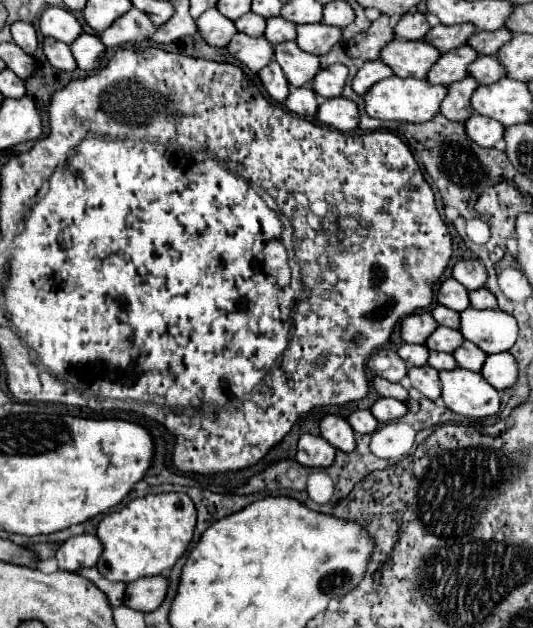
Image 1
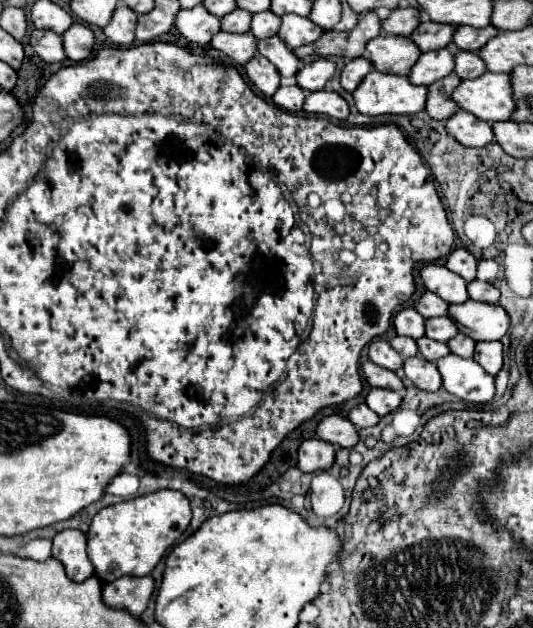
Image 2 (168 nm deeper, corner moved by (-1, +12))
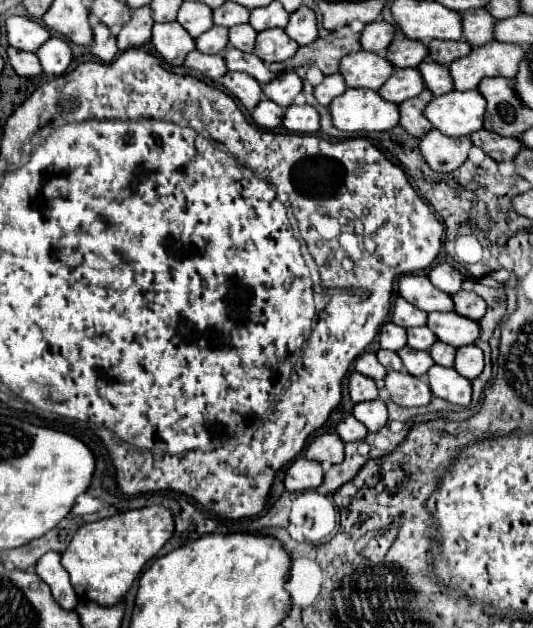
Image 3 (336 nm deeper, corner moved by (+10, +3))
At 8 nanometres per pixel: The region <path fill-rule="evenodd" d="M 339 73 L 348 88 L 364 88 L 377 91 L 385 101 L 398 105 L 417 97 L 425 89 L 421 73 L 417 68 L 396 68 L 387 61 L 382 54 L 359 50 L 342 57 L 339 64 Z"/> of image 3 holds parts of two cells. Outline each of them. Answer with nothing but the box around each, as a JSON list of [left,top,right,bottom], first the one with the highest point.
[[339,50,395,92],[378,68,425,106]]

